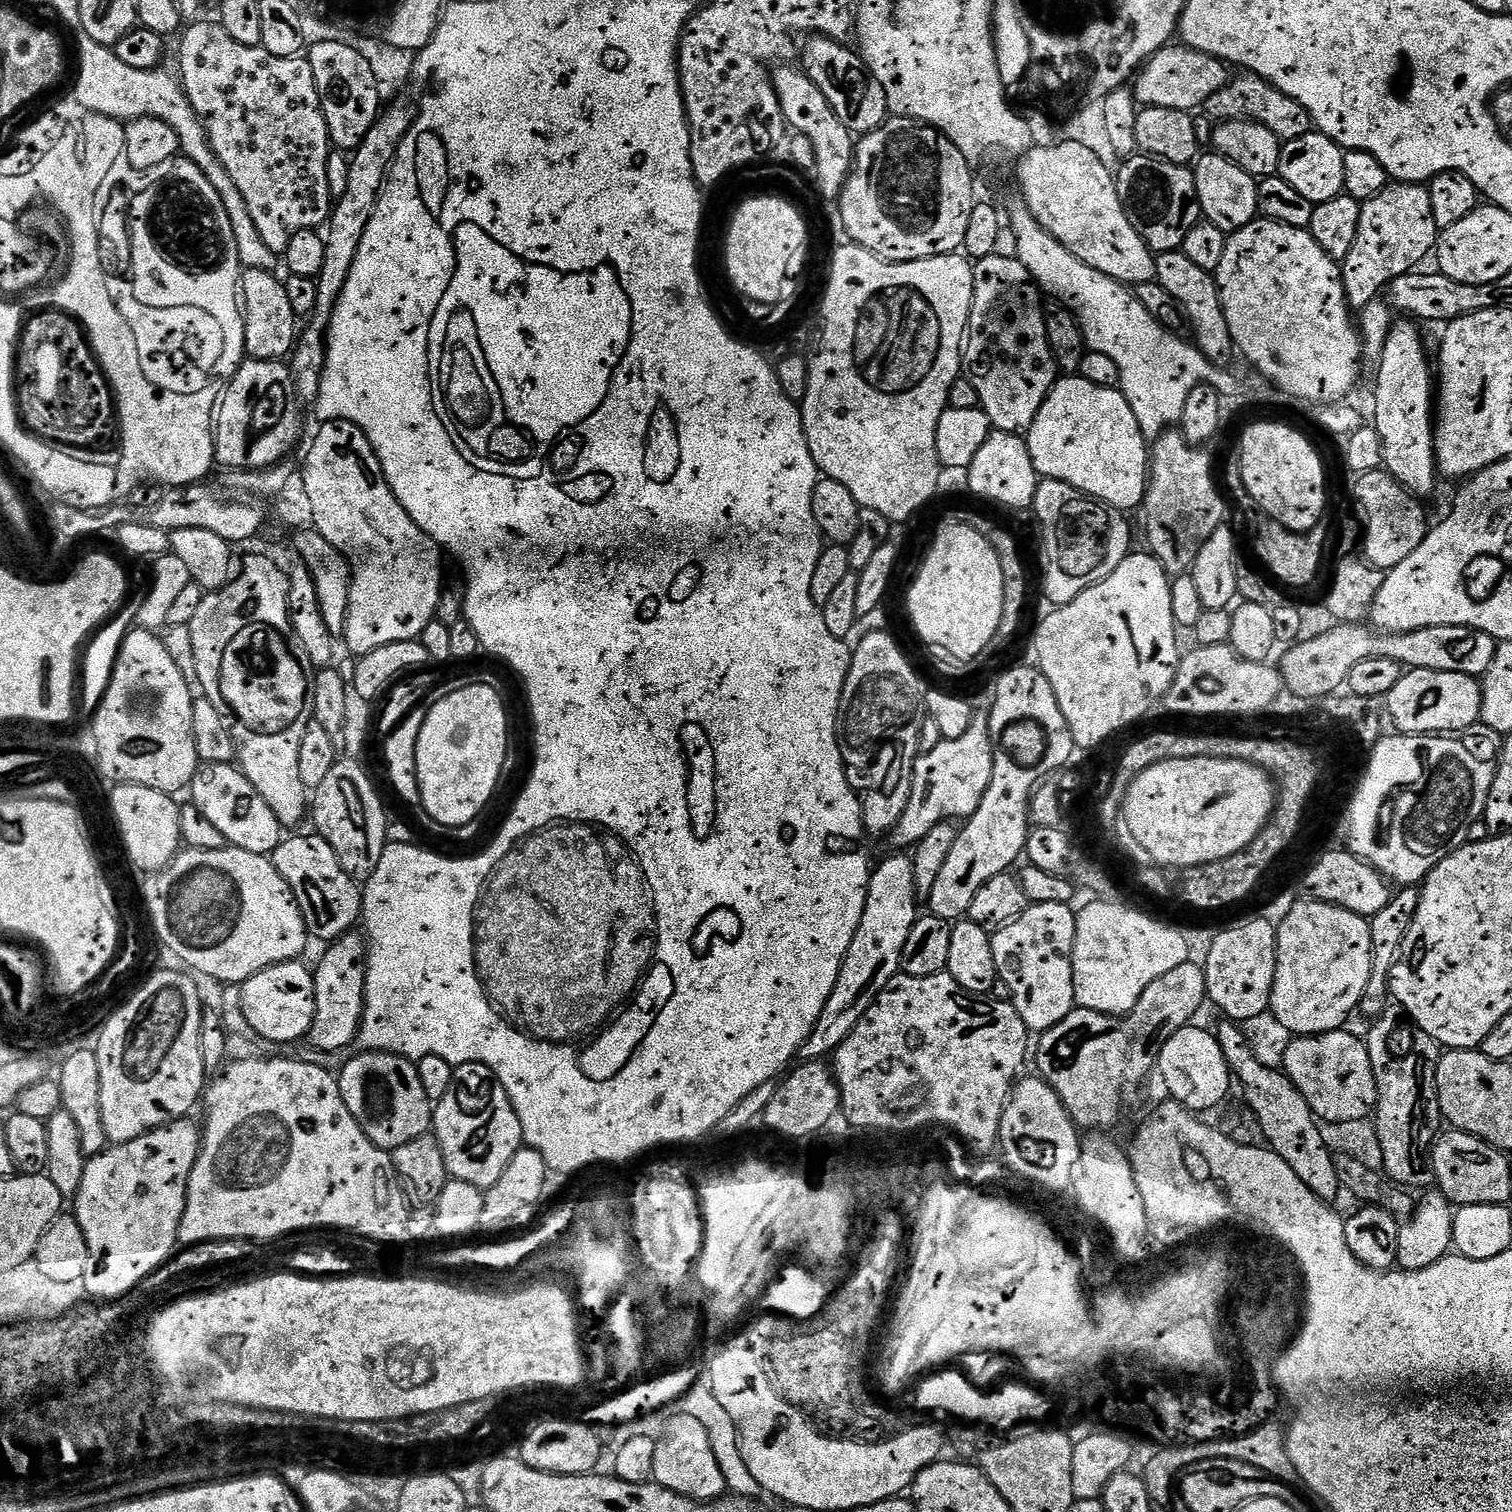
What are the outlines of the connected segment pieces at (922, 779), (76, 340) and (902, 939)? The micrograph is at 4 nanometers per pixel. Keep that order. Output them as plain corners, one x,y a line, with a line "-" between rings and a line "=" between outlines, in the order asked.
973,715
970,730
966,730
962,738
940,738
937,741
929,752
921,751
912,764
912,785
906,810
902,810
902,818
890,833
892,844
896,847
893,849
911,849
939,824
967,821
974,810
978,810
982,794
986,794
986,786
990,786
994,758
987,715
=
51,310
40,312
37,316
30,315
23,325
18,336
18,351
15,353
14,397
18,405
19,417
24,428
35,434
46,424
46,414
68,414
82,410
82,406
90,406
90,394
98,392
98,386
109,384
96,384
94,380
101,380
104,369
100,366
92,345
81,325
67,312
=
892,855
896,856
886,857
877,868
875,865
871,869
862,922
858,922
858,930
850,942
850,950
846,950
838,982
834,982
834,990
830,998
826,998
826,1006
822,1006
818,1022
814,1022
814,1030
810,1030
806,1042
799,1050
801,1061
820,1062
835,1054
838,1046
842,1046
842,1042
850,1038
850,1030
858,1026
858,1018
866,1014
886,982
890,982
901,971
900,955
906,946
906,938
910,938
910,930
918,919
918,897
911,855

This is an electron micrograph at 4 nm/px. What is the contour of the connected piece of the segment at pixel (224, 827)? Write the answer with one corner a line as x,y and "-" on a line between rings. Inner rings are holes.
204,764
197,767
196,776
190,785
190,802
206,814
206,818
226,834
229,845
253,852
259,856
268,856
279,846
282,829
278,818
274,818
274,810
266,806
262,794
250,786
248,779
239,767
232,764

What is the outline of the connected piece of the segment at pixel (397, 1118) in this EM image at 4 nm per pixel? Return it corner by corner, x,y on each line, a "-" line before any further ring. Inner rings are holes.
357,1051
357,1056
352,1056
344,1064
344,1069
338,1072
340,1081
340,1093
346,1102
346,1110
354,1114
358,1126
379,1148
391,1150
411,1142
413,1138
426,1136
432,1132
432,1113
434,1101
426,1094
422,1086
422,1078
418,1078
418,1070
413,1061
404,1056
395,1056
389,1052
365,1052

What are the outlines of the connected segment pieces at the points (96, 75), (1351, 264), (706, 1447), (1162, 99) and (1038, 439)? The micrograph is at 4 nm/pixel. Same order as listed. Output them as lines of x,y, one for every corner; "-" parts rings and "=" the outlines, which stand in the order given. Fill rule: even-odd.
81,35
80,39
80,77
76,80
74,99
90,112
97,112
121,122
137,120
153,116
164,120
174,130
180,139
180,151
206,178
210,178
212,188
218,190
222,198
222,206
230,214
230,226
234,226
233,238
235,251
244,268
261,268
267,272
273,271
274,254
262,243
258,242
254,218
250,218
250,210
246,210
246,198
242,198
234,178
226,174
222,162
214,154
212,143
204,129
203,122
198,119
196,112
190,106
183,87
175,75
172,76
165,70
154,68
135,68
126,66
116,57
115,51
109,50
105,45
94,42
94,38
=
1389,183
1377,196
1363,201
1354,246
1340,264
1340,277
1349,309
1360,310
1379,297
1394,278
1413,271
1433,255
1438,239
1430,194
1422,184
=
683,1414
675,1415
669,1418
668,1425
660,1432
652,1480
666,1490
674,1490
697,1502
712,1502
723,1497
726,1492
723,1470
702,1422
=
1165,46
1157,50
1135,73
1134,95
1137,105
1146,108
1169,108
1189,114
1203,109
1210,94
1218,94
1230,79
1230,68
1225,61
1217,60
1187,46
1172,48
=
1078,374
1057,379
1026,433
1037,473
1061,480
1112,510
1139,509
1150,479
1150,444
1119,387
1094,386

